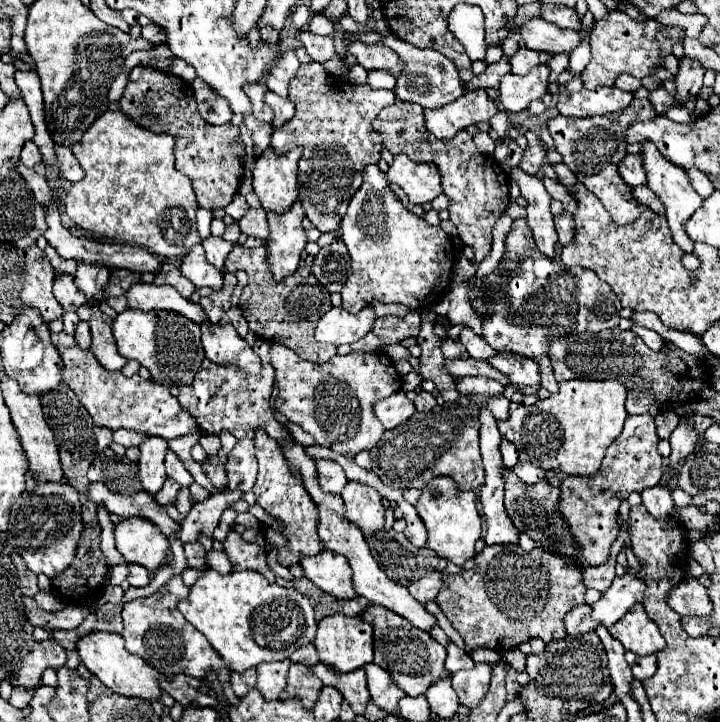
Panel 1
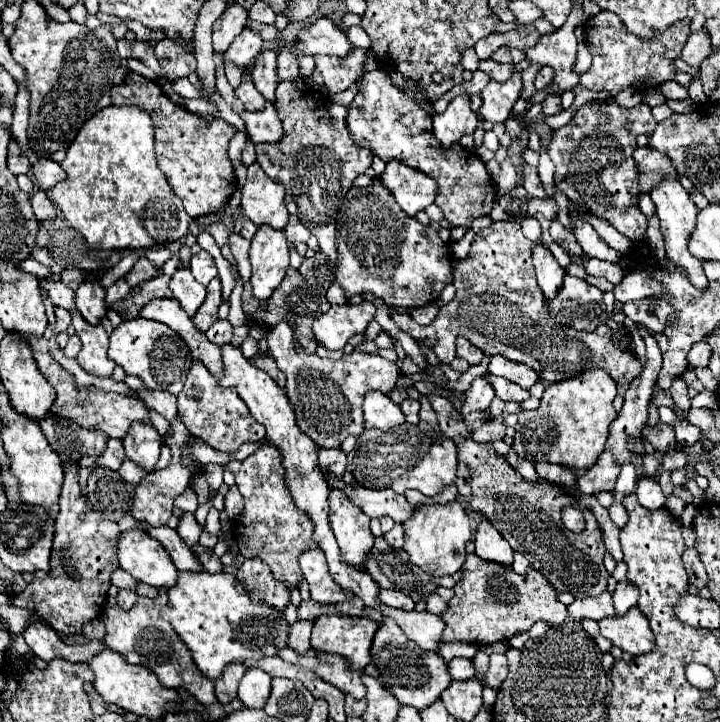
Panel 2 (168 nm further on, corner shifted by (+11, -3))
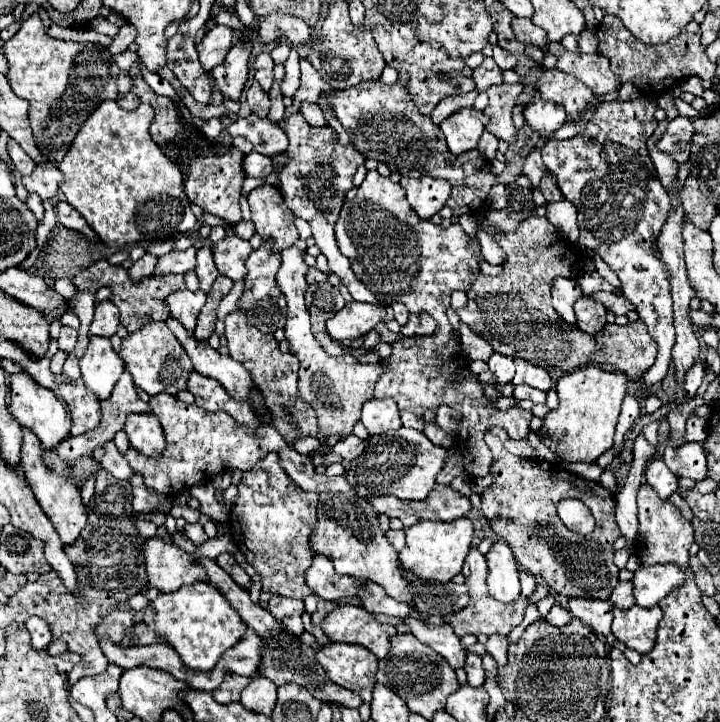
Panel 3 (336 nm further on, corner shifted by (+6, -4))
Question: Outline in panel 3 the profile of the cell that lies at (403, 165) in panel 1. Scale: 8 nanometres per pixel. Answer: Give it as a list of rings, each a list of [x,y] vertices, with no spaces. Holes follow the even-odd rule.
[[[402,177],[400,185],[406,189],[406,199],[412,205],[412,209],[420,215],[420,219],[430,219],[432,215],[436,215],[446,205],[446,199],[452,191],[450,183],[434,177]]]

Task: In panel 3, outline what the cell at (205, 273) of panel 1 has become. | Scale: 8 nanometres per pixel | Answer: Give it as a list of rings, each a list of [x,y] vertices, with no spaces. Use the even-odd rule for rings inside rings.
[[[176,291],[172,295],[166,297],[166,305],[168,305],[168,315],[172,319],[178,319],[188,333],[194,333],[194,327],[196,327],[196,317],[200,313],[200,309],[204,307],[206,303],[206,293],[202,291]]]

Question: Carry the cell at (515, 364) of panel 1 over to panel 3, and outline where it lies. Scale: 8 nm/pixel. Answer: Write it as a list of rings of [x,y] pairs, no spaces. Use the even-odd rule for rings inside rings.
[[[516,359],[516,375],[512,379],[514,385],[530,385],[534,389],[540,389],[540,391],[550,391],[552,389],[552,377],[546,369],[542,367],[536,367],[524,359]]]

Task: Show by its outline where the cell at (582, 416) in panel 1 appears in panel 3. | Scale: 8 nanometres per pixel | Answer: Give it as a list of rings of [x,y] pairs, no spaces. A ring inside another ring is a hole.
[[[588,365],[560,377],[556,393],[560,397],[560,405],[546,415],[540,441],[566,463],[594,463],[612,447],[616,419],[620,415],[624,395],[628,393],[628,377],[620,371],[606,371],[602,367]]]

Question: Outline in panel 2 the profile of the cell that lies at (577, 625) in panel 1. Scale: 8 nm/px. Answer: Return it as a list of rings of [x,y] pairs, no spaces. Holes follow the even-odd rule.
[[[603,592],[599,596],[591,596],[591,598],[583,598],[583,600],[575,600],[571,606],[567,606],[567,614],[573,622],[581,622],[585,618],[591,620],[603,620],[605,616],[615,614],[613,610],[613,602],[611,602],[611,594]]]

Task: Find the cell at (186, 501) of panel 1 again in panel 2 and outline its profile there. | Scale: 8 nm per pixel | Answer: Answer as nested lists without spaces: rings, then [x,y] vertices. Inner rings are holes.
[[[187,488],[183,494],[179,494],[175,498],[175,506],[181,508],[183,512],[195,512],[197,506],[199,506],[199,502],[197,502],[197,494],[193,492],[193,488]]]

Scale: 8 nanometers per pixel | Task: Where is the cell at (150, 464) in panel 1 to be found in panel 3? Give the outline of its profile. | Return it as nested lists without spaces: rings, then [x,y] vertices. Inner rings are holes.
[[[154,413],[130,415],[126,419],[124,431],[128,433],[130,445],[144,455],[158,455],[160,451],[164,451],[162,425]]]

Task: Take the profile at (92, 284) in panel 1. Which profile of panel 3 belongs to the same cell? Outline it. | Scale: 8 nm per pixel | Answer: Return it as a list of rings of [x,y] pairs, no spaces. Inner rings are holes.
[[[102,301],[96,305],[94,321],[90,325],[90,337],[100,335],[100,337],[112,337],[120,325],[118,319],[118,309],[110,301]]]

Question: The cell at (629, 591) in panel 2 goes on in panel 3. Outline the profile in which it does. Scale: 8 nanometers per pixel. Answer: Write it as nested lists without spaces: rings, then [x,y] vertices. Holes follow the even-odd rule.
[[[650,565],[634,573],[634,597],[640,607],[652,607],[670,591],[684,583],[682,567],[678,565]]]

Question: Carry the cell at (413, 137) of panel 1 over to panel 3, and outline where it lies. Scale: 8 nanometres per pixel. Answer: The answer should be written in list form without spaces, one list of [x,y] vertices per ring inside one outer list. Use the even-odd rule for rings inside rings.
[[[368,81],[358,83],[358,87],[326,93],[326,105],[340,121],[340,125],[348,131],[352,145],[364,157],[386,163],[390,171],[400,173],[402,177],[412,177],[412,173],[416,173],[446,179],[452,185],[452,195],[448,199],[452,213],[478,213],[486,203],[490,187],[500,183],[498,177],[492,175],[488,163],[476,149],[466,151],[458,157],[452,155],[446,147],[446,139],[440,127],[434,125],[430,117],[420,115],[418,107],[406,93],[408,91],[402,83],[386,85],[382,81]]]

